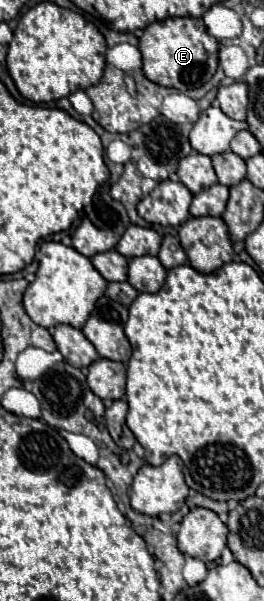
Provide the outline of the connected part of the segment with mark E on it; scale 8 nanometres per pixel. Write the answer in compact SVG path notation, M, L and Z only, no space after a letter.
M166 18L150 24L140 38L142 72L154 84L188 92L206 84L218 66L218 40L208 34L202 18Z

